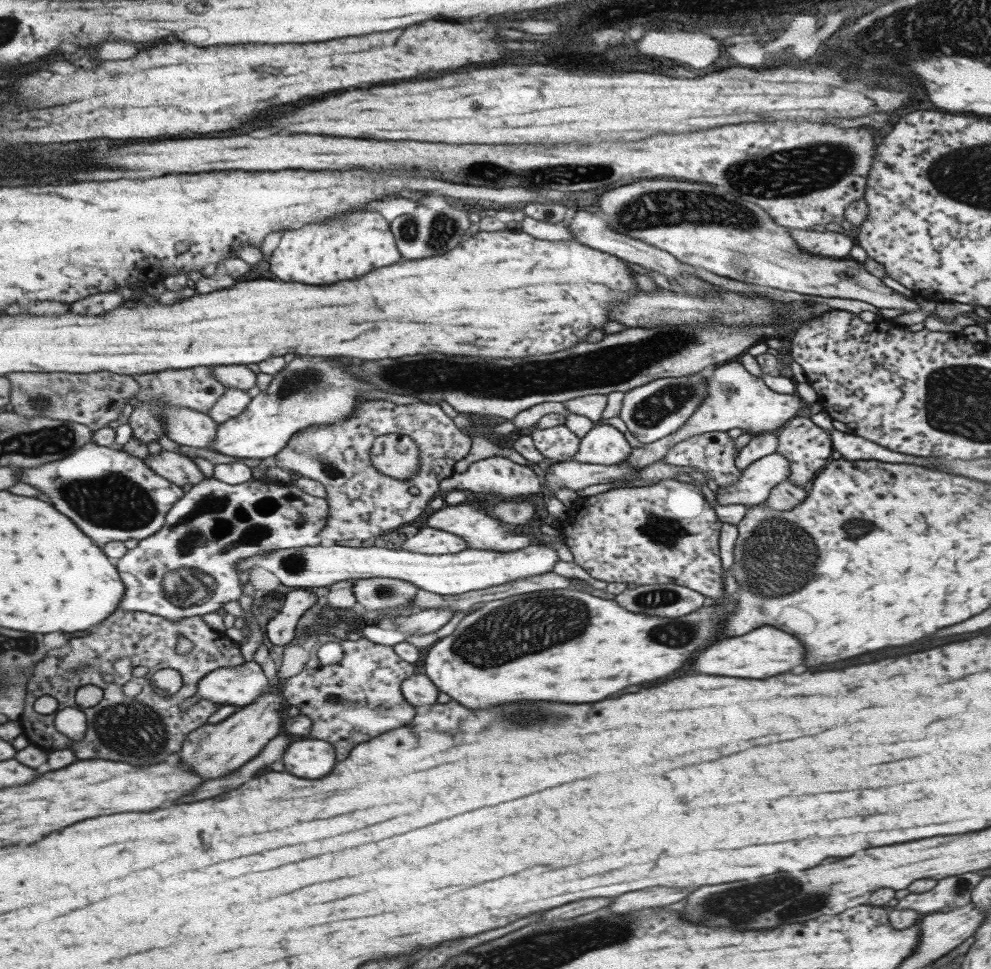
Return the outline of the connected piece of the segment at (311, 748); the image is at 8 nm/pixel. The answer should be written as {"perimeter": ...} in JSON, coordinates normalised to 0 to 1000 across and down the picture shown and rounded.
{"perimeter":[[[303,764],[295,766],[285,786],[289,795],[303,803],[325,803],[337,793],[337,772],[327,764]]]}

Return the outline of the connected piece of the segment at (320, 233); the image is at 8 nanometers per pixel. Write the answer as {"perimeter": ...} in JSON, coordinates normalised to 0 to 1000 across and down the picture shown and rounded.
{"perimeter":[[[355,219],[355,223],[337,223],[323,231],[311,231],[287,239],[281,256],[272,264],[272,281],[287,291],[337,293],[341,289],[361,287],[377,277],[394,275],[407,264],[398,252],[392,227],[381,219]]]}

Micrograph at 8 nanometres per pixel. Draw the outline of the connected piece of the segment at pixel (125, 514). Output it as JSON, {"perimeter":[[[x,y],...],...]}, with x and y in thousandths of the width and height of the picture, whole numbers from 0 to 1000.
{"perimeter":[[[95,456],[78,462],[64,475],[24,483],[18,495],[46,510],[50,520],[65,528],[79,545],[83,543],[83,549],[99,563],[131,555],[143,557],[157,551],[164,545],[170,527],[187,509],[182,501],[149,483],[143,474]]]}

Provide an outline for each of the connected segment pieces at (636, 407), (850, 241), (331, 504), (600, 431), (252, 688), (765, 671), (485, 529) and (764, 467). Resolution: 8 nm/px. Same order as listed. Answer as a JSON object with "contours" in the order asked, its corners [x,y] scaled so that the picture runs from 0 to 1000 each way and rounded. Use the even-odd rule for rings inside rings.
{"contours":[[[[700,385],[694,388],[665,390],[632,405],[626,433],[646,456],[656,458],[685,444],[712,408],[712,389]]],[[[811,236],[799,237],[799,245],[807,257],[815,259],[820,263],[827,263],[830,265],[840,265],[843,267],[852,267],[858,262],[858,258],[863,253],[863,245],[859,240],[848,240],[841,238],[821,238]]],[[[392,413],[365,414],[358,420],[350,433],[340,438],[325,438],[307,442],[305,446],[295,449],[289,461],[276,471],[279,482],[300,488],[329,503],[331,519],[331,541],[323,551],[323,561],[328,564],[335,563],[341,557],[377,557],[379,553],[387,552],[401,547],[407,542],[416,540],[418,535],[423,535],[436,516],[443,510],[443,497],[456,491],[461,477],[472,471],[475,460],[475,451],[467,448],[459,440],[460,434],[453,431],[443,418],[430,417],[426,414],[420,417],[398,417]],[[404,448],[416,452],[424,464],[422,486],[414,494],[398,494],[387,490],[376,481],[374,464],[380,450]],[[414,504],[422,504],[422,510],[416,511]]],[[[601,436],[600,442],[585,453],[585,461],[576,475],[588,479],[627,479],[637,471],[636,466],[638,461],[628,446]]],[[[248,682],[236,689],[219,689],[199,707],[200,720],[241,730],[256,727],[273,708],[271,700],[258,682]]],[[[769,646],[769,648],[763,648],[763,652],[755,652],[753,656],[720,663],[698,681],[694,691],[704,696],[716,696],[716,698],[743,698],[743,700],[769,702],[769,700],[783,698],[787,693],[795,693],[797,689],[809,685],[809,681],[811,681],[811,669],[801,656],[787,652],[779,646],[773,646],[773,648]]],[[[449,521],[442,525],[431,536],[432,544],[448,547],[468,556],[472,564],[476,567],[493,568],[502,570],[519,570],[535,563],[535,553],[528,546],[520,545],[518,542],[505,541],[503,536],[492,531],[486,524],[475,521]]],[[[781,466],[755,481],[743,498],[725,504],[721,509],[727,522],[737,520],[764,521],[775,514],[777,506],[799,489],[796,478],[787,467]]]]}

